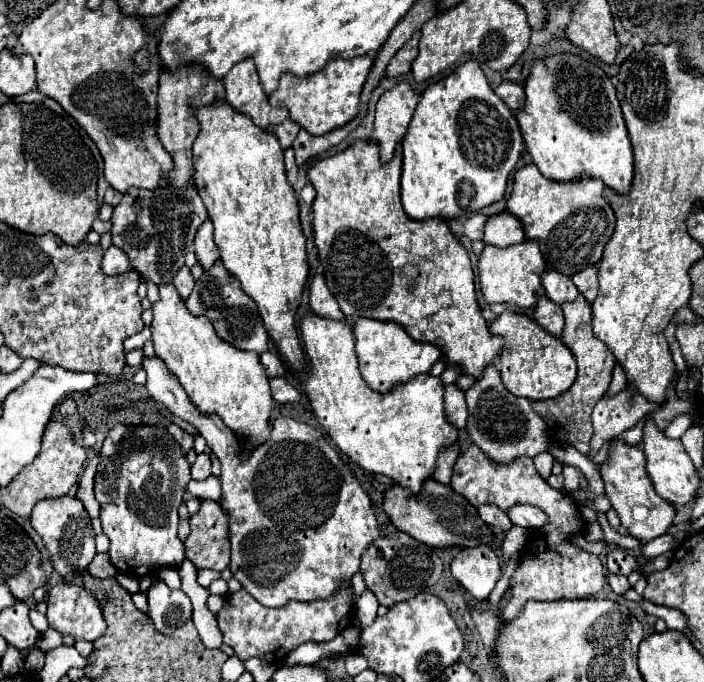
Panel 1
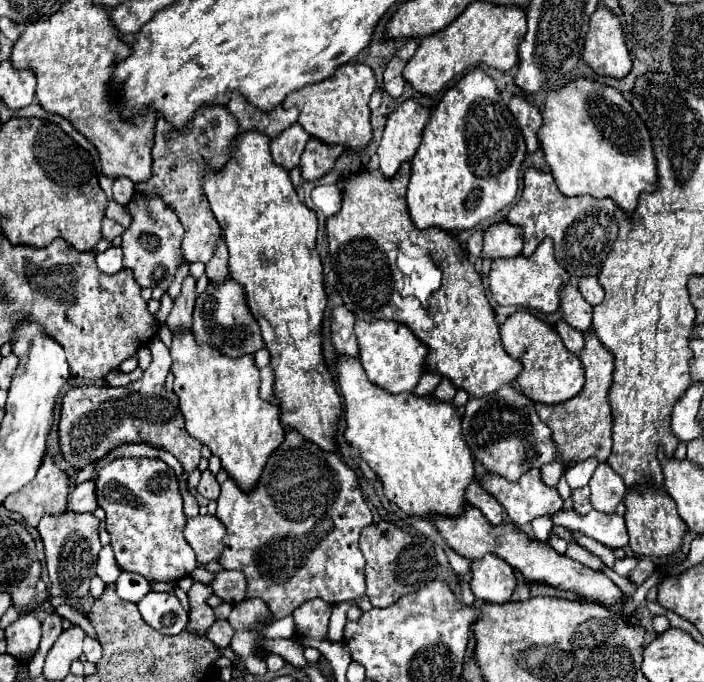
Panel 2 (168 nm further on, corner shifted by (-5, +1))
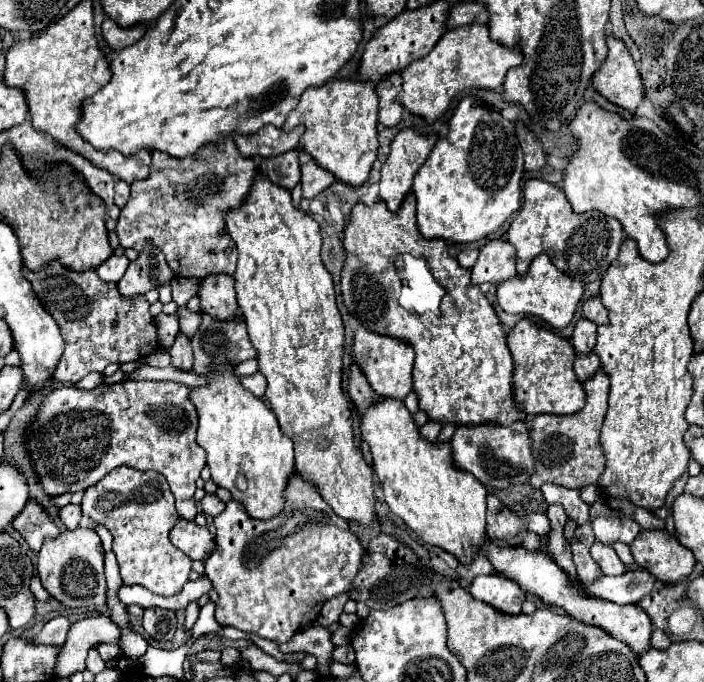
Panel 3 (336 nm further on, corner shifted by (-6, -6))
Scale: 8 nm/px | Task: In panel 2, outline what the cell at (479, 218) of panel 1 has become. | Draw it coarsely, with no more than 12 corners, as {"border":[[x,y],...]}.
{"border":[[475,232],[467,242],[469,256],[481,256],[483,232]]}

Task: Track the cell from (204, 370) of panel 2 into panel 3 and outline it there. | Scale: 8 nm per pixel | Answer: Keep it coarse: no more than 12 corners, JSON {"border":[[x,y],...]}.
{"border":[[236,365],[190,391],[216,485],[270,519],[294,473],[274,411]]}

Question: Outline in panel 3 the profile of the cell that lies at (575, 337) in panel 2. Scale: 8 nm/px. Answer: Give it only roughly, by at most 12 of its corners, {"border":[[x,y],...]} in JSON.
{"border":[[578,355],[574,371],[584,383],[600,367],[598,355]]}

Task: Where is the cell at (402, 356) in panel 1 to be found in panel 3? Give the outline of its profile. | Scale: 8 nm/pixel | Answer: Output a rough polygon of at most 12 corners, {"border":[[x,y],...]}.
{"border":[[354,331],[354,357],[380,397],[412,391],[414,351]]}

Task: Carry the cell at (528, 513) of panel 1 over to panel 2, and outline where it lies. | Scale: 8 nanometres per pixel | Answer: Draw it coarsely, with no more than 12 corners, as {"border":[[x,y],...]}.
{"border":[[591,510],[551,516],[553,524],[581,530],[609,548],[627,546],[625,518]]}

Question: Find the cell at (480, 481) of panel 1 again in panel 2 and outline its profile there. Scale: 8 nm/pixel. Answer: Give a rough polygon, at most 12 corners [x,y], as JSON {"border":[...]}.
{"border":[[529,472],[519,482],[479,478],[517,524],[559,512],[555,488]]}

